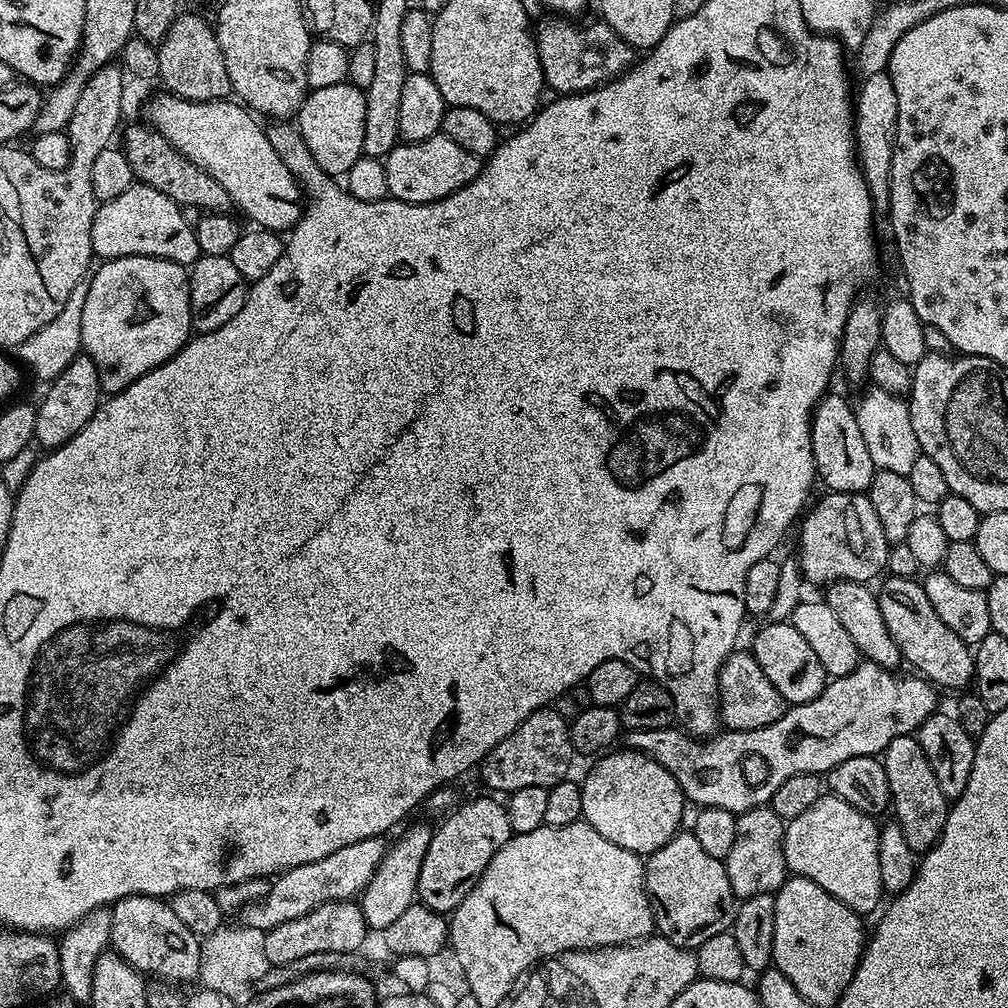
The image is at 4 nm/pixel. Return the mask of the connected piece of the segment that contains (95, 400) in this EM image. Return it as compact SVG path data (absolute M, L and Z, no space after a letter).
M79 355L74 357L70 366L58 374L58 378L47 385L48 393L44 401L39 402L36 408L36 433L35 443L41 444L44 450L51 450L62 446L70 438L74 438L94 418L94 414L101 406L102 393L98 370L89 356Z

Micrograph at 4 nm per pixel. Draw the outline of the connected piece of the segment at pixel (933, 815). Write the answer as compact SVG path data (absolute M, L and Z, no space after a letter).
M915 735L894 738L894 742L883 750L882 763L886 770L886 782L890 782L890 808L893 813L896 811L894 822L902 830L910 850L918 854L930 851L940 841L950 802L938 787L938 778L934 778L934 770L930 770L930 761L922 746L918 746Z

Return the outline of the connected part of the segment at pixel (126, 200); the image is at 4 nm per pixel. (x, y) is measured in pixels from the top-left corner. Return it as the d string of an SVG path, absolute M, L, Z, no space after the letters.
M133 182L130 190L126 190L126 194L118 194L118 198L97 207L92 227L92 251L104 260L117 260L123 256L157 256L175 264L191 266L202 253L198 246L195 227L190 220L188 224L184 212L185 209L170 198L166 198L166 194L158 194L158 190L150 186Z

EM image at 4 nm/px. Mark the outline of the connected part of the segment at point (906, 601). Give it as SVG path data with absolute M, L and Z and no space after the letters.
M888 576L885 581L878 588L876 601L878 610L882 610L886 630L890 638L894 638L894 646L898 646L901 661L905 665L909 664L912 667L909 669L915 670L937 689L967 689L976 679L973 649L962 642L962 638L958 638L958 634L954 634L954 630L950 630L942 618L938 618L934 606L930 606L930 598L926 598L923 583L916 578L907 580L901 576Z

